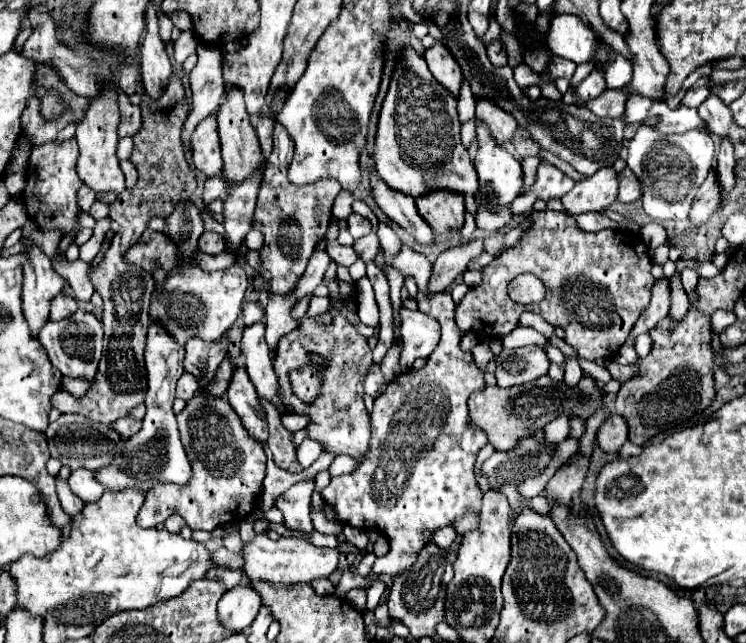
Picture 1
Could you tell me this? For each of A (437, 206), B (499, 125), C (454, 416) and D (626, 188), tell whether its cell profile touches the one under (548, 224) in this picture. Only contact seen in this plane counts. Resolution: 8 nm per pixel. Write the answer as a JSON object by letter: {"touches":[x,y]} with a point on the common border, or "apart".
{"A":"apart","B":"apart","C":{"touches":[455,320]},"D":"apart"}

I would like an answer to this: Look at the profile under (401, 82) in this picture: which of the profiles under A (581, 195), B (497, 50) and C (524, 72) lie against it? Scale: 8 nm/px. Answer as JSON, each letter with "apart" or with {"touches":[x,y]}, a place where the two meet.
{"A":"apart","B":"apart","C":"apart"}

